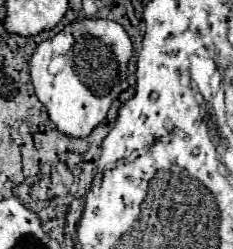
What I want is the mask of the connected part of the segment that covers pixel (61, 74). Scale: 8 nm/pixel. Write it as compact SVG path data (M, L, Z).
M80 19L68 23L58 35L38 45L30 59L30 75L36 89L36 97L44 103L52 123L70 137L86 137L98 123L104 121L110 103L128 87L126 67L132 57L132 43L124 27L108 19Z

